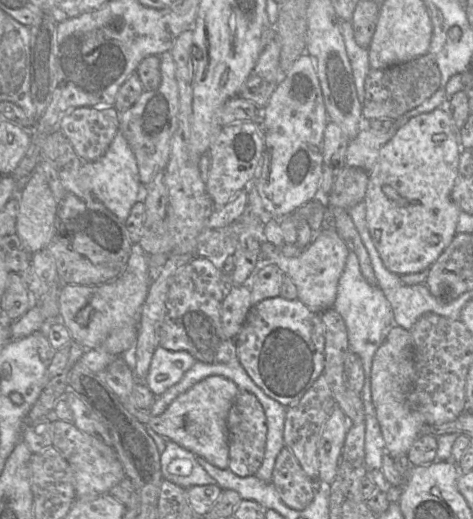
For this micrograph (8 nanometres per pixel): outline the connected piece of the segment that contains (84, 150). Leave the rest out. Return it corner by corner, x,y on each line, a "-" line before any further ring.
78,107
65,114
59,129
84,162
104,156
120,128
119,112
114,107

